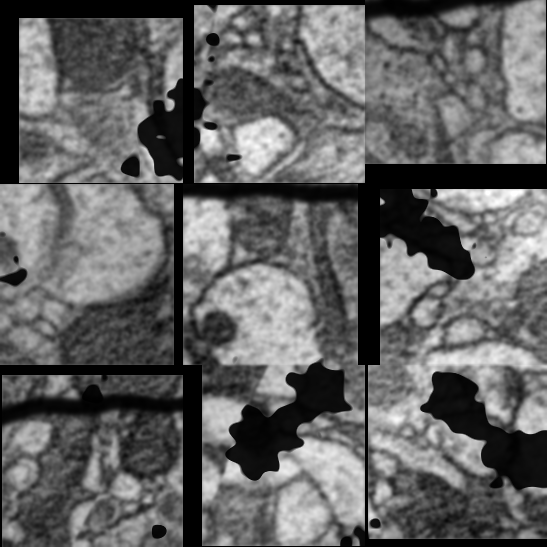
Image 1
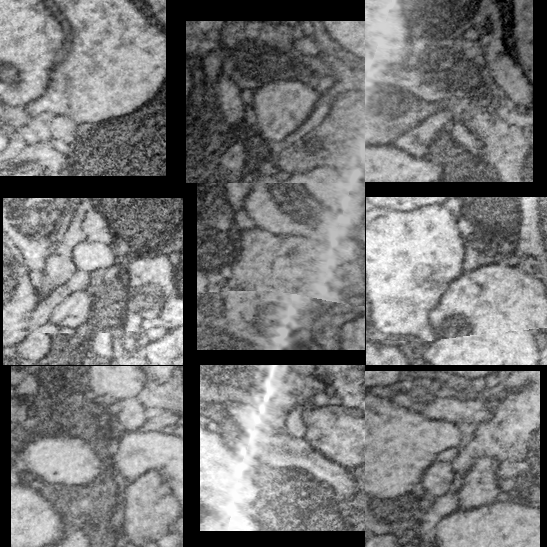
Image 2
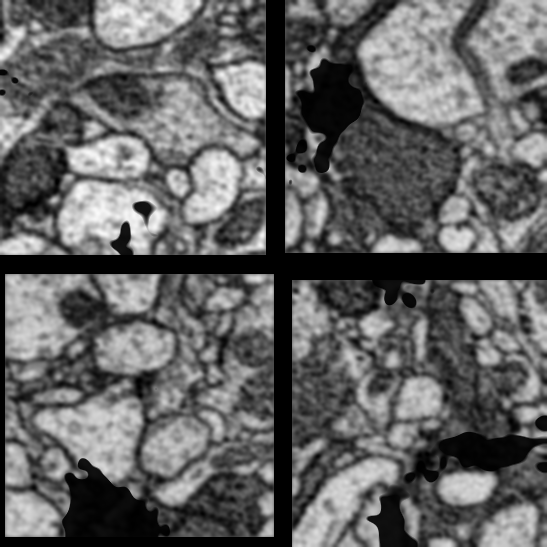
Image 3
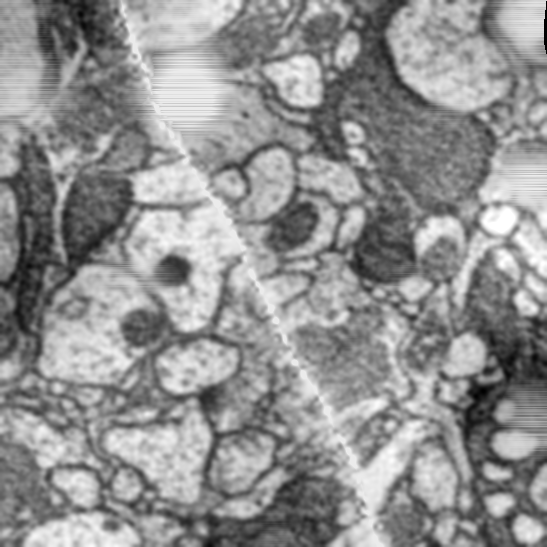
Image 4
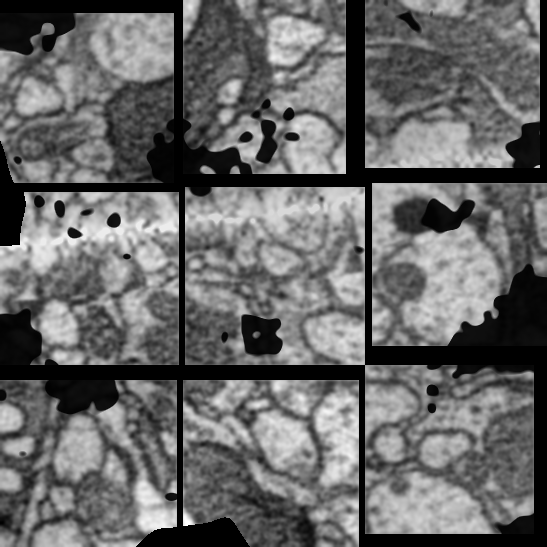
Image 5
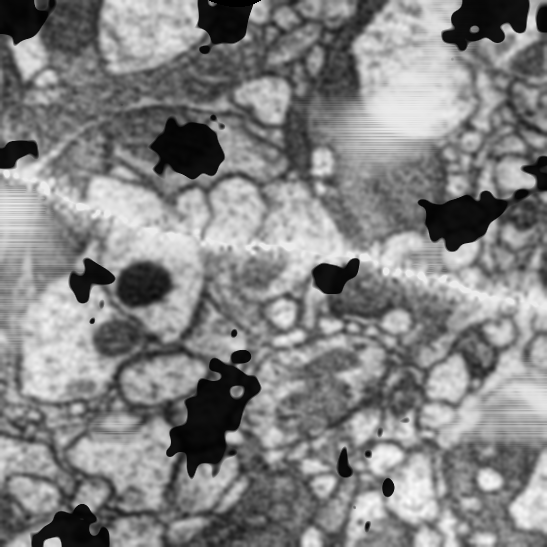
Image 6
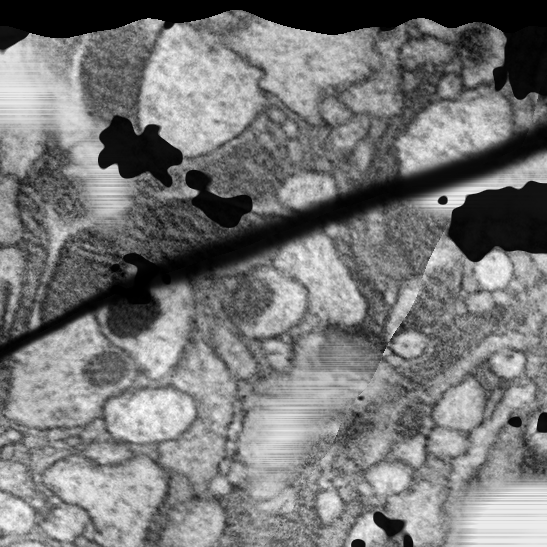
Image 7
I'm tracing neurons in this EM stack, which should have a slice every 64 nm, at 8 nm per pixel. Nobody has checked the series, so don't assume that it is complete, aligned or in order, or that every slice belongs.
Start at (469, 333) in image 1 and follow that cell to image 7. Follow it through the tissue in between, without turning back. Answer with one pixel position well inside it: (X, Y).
(10, 515)

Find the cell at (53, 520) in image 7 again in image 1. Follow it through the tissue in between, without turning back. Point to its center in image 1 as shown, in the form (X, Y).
(423, 314)

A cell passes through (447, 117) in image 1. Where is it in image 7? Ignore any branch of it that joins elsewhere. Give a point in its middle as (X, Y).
(279, 355)

